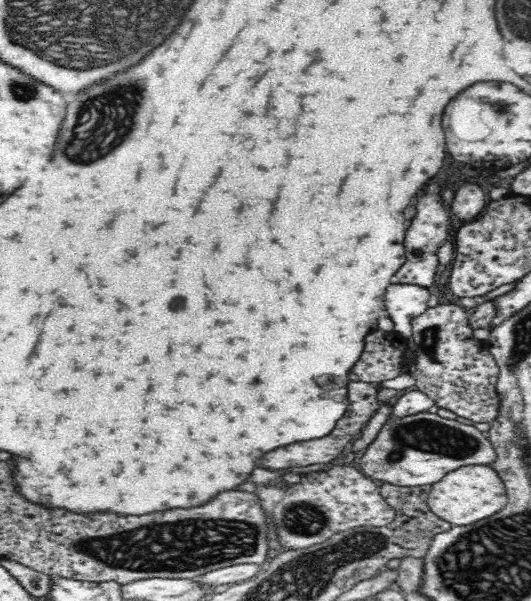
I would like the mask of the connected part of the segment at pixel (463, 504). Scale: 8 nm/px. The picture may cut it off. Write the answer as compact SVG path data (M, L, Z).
M467 464L447 473L439 482L431 485L426 503L443 521L453 527L473 525L483 518L501 512L507 506L507 494L501 478L487 464Z

